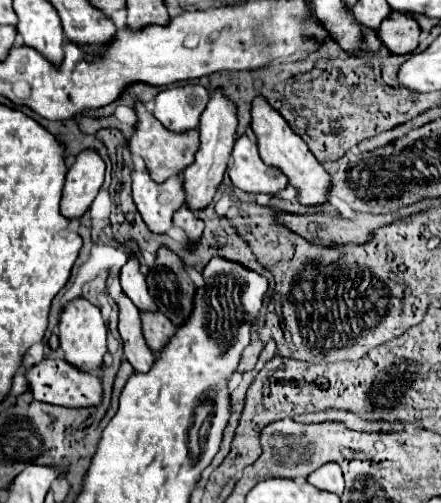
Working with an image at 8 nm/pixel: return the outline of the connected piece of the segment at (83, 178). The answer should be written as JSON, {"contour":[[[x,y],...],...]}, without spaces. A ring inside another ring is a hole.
{"contour":[[[84,150],[66,174],[60,214],[68,220],[80,218],[96,198],[104,182],[104,160],[94,150]]]}

